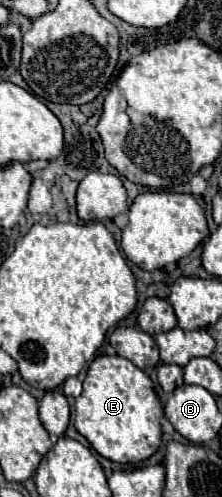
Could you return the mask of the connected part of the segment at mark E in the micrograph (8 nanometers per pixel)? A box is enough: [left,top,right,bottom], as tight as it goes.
[76,356,164,462]

